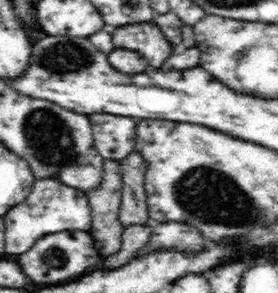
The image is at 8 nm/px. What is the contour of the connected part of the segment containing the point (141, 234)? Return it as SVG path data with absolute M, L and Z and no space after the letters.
M152 224L125 227L121 235L121 249L118 253L105 257L105 267L120 269L122 265L126 265L126 261L130 261L134 255L138 254L140 247L144 247L148 243L150 235L152 235Z

